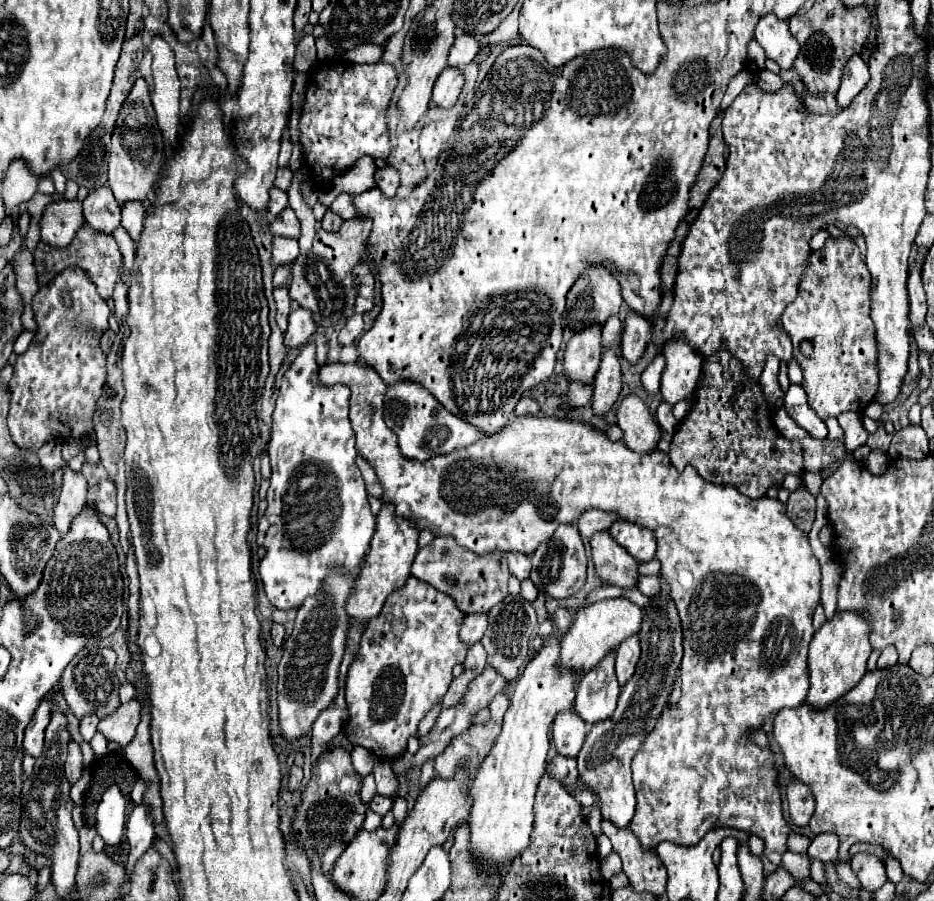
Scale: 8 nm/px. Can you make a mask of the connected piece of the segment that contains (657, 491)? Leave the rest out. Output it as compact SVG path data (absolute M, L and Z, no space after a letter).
M359 361L355 363L327 363L321 367L319 371L319 379L325 385L335 385L335 383L345 383L351 389L351 425L357 437L357 451L373 465L379 483L383 485L385 493L383 499L385 501L393 501L397 513L401 513L403 517L409 517L411 521L417 523L419 527L419 519L423 521L425 527L433 529L435 535L441 533L449 533L457 539L459 545L471 549L477 555L485 555L493 549L501 549L503 553L509 551L519 551L525 555L531 555L533 549L537 549L537 545L545 539L549 539L557 525L561 523L575 523L577 517L589 509L589 507L597 507L603 511L617 511L617 515L621 519L627 521L635 521L637 525L643 525L647 529L651 529L657 537L657 559L661 561L661 577L663 583L669 589L671 599L675 601L675 607L679 611L681 623L683 623L683 647L685 647L685 655L683 655L683 663L680 667L681 681L681 698L679 699L675 709L667 709L655 729L647 735L647 739L643 741L643 745L639 747L635 759L633 759L633 783L635 783L635 793L637 793L637 811L635 817L631 821L631 829L633 833L639 837L643 847L657 847L661 841L673 841L677 845L697 845L701 841L701 837L705 837L705 833L709 833L709 829L717 829L717 827L735 827L747 833L753 833L757 837L761 837L765 841L765 855L773 865L781 865L781 857L787 851L787 837L791 833L791 827L787 825L787 821L783 819L781 813L781 789L779 789L779 771L777 771L777 761L775 761L775 753L771 747L759 747L755 745L755 741L749 739L751 731L763 729L765 721L777 713L783 707L797 707L805 701L807 691L809 691L809 669L807 669L807 647L809 641L815 633L813 629L813 611L819 603L819 589L821 589L821 567L817 557L811 551L807 533L803 533L801 529L797 529L793 525L793 521L787 517L785 505L779 499L769 499L763 497L761 501L749 501L749 497L741 497L741 493L737 493L737 489L733 489L731 485L709 485L705 479L699 477L699 473L695 469L685 469L683 473L677 473L677 469L673 469L673 465L669 465L669 457L661 451L653 451L653 453L633 453L631 449L625 447L625 443L613 443L607 439L605 433L599 433L597 429L583 425L579 421L571 421L571 419L555 419L555 417L515 417L507 427L503 427L501 431L451 453L443 453L437 455L433 459L427 459L423 463L417 461L409 461L405 459L399 449L397 449L397 437L395 433L385 425L383 421L383 397L387 391L387 385L381 381L381 377L377 375L377 371L369 365L363 365Z

